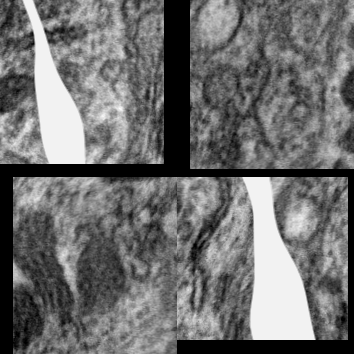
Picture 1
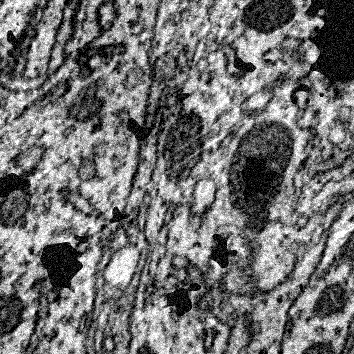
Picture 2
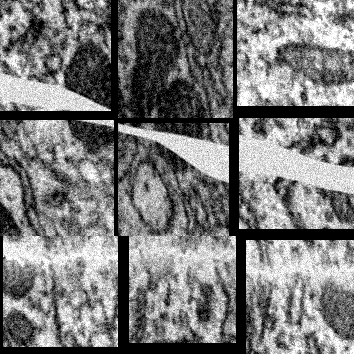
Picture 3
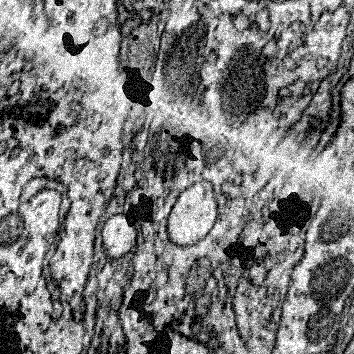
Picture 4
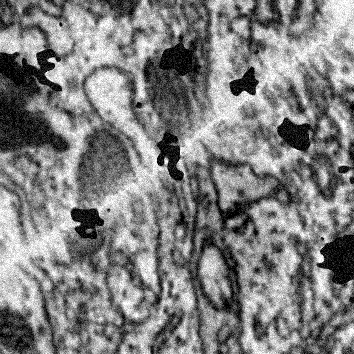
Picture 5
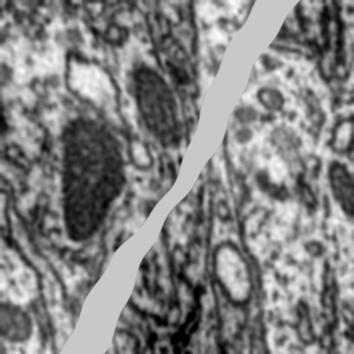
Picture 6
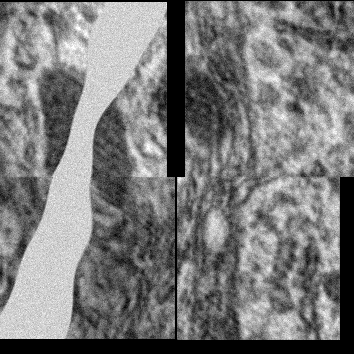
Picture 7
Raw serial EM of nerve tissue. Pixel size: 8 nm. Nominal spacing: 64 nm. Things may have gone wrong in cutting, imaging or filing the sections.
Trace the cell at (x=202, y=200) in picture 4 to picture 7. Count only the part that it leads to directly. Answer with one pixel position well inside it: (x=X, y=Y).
(x=151, y=149)

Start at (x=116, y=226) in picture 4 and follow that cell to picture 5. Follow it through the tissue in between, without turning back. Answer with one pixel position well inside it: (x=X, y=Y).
(x=213, y=277)

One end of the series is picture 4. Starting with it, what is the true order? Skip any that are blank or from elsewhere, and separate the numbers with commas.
4, 1, 3, 2, 7, 6, 5

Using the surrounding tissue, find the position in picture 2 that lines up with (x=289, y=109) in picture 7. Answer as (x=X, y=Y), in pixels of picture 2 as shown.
(x=106, y=129)

